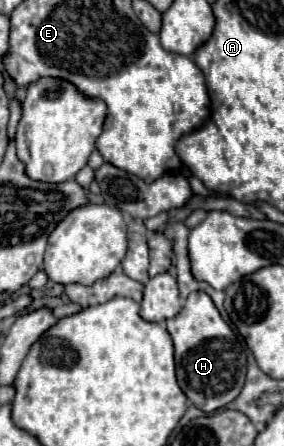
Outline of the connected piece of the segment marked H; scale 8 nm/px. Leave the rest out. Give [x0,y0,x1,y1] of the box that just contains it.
[167,291,247,413]

